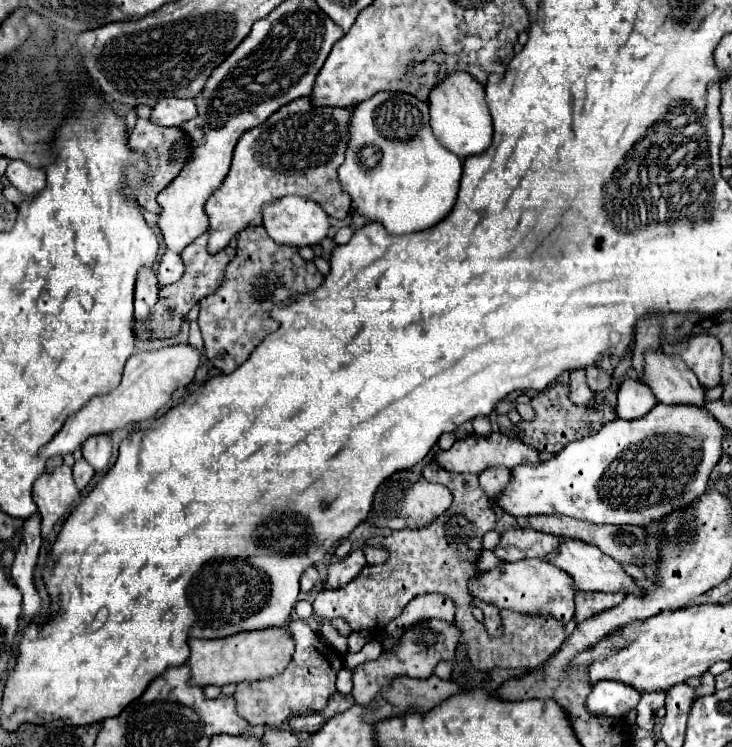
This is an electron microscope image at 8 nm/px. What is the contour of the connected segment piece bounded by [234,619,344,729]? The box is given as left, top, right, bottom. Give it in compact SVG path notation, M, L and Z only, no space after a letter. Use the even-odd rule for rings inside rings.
M300 619L290 621L288 631L294 639L296 651L284 673L266 681L240 683L236 687L234 693L236 711L254 727L280 729L290 715L298 715L306 711L322 711L328 703L328 697L336 691L334 681L336 681L336 673L344 665L342 657L336 655L336 651L326 641L322 641L320 635L310 629L308 623Z

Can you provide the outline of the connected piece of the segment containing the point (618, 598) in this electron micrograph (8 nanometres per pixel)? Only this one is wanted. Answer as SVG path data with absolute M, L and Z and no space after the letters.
M576 593L576 623L580 625L582 621L590 619L592 615L598 615L610 607L616 607L618 603L624 601L624 593Z

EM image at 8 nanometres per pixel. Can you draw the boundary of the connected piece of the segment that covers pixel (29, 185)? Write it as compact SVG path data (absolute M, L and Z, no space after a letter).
M10 161L6 169L8 181L26 195L34 195L46 187L46 175L42 169L32 169L24 161Z

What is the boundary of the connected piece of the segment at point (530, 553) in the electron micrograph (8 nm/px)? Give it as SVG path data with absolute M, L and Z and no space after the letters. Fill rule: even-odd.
M508 529L500 537L500 545L494 553L502 561L516 561L526 557L542 557L556 553L560 547L560 537L548 535L544 531L534 529Z

